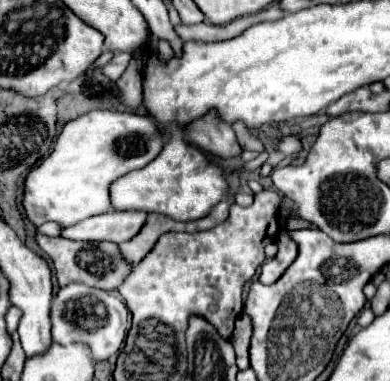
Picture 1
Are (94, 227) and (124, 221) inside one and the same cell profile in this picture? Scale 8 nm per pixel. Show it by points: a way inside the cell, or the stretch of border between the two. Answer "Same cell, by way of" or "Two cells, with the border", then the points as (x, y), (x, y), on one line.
Same cell, by way of (109, 222)

